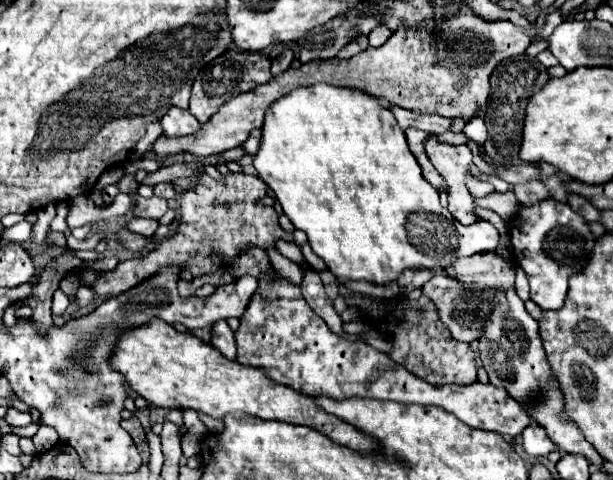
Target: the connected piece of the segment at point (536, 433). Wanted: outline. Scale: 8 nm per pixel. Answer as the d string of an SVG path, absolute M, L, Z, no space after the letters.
M532 422L528 428L524 428L522 446L524 446L526 454L530 454L530 456L548 456L550 452L556 450L556 444L552 444L552 440L544 432L544 428L540 428L536 422Z

